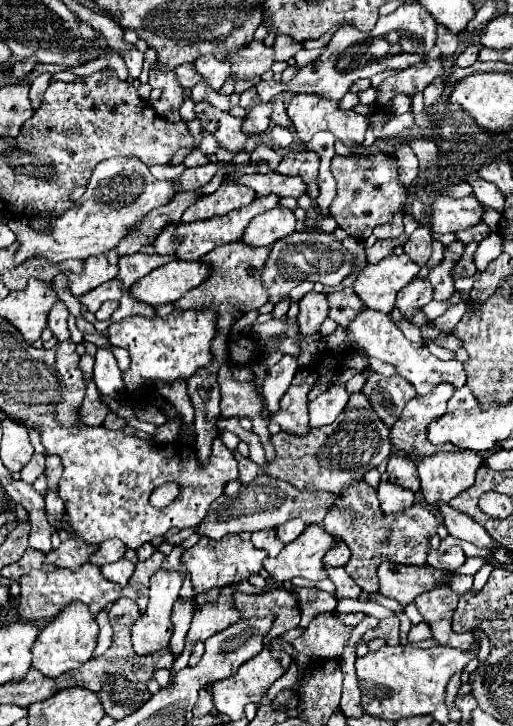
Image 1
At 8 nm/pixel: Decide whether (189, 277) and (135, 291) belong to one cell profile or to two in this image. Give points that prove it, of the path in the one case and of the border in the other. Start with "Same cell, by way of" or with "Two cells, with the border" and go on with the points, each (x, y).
Same cell, by way of (163, 285)

